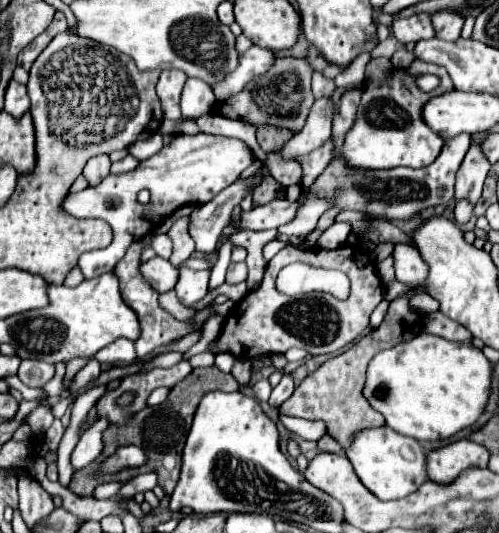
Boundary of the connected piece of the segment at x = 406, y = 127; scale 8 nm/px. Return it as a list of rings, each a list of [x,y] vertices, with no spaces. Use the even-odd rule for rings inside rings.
[[[414,60],[406,72],[394,72],[384,86],[364,86],[362,104],[358,108],[358,118],[354,128],[346,134],[346,142],[342,148],[342,156],[350,166],[356,168],[372,168],[372,170],[386,170],[396,166],[410,166],[410,168],[422,168],[426,164],[432,164],[436,156],[440,154],[444,140],[432,132],[426,122],[422,120],[422,104],[426,100],[452,92],[454,84],[450,80],[450,74],[446,68],[438,68],[438,64],[428,64],[422,60]],[[418,72],[430,72],[440,76],[442,84],[432,92],[422,92],[414,86],[412,74]]]

